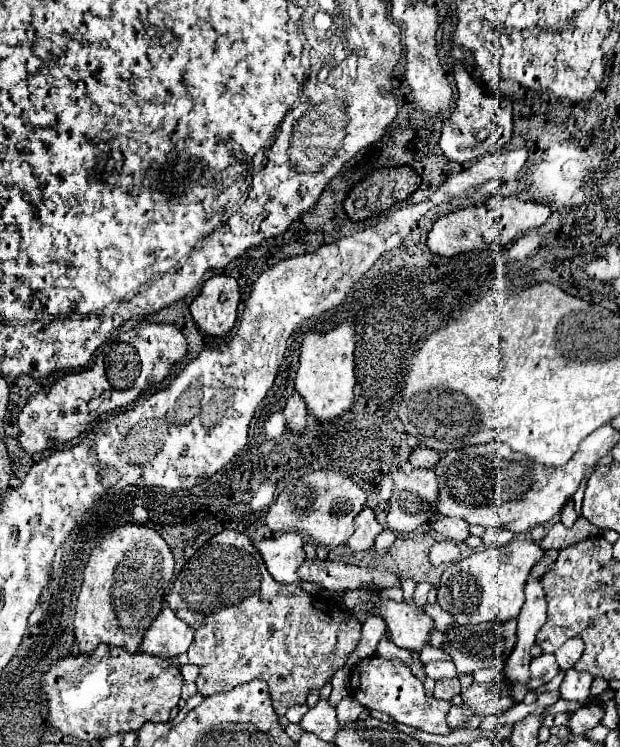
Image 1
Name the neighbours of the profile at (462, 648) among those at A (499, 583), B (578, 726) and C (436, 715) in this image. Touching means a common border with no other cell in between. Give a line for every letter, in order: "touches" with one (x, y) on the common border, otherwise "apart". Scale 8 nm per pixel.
A: touches (486, 621)
B: apart
C: apart

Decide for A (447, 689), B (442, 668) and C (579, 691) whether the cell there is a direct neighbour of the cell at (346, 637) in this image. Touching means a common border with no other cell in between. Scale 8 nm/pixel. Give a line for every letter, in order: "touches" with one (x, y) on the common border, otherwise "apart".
A: apart
B: apart
C: apart

